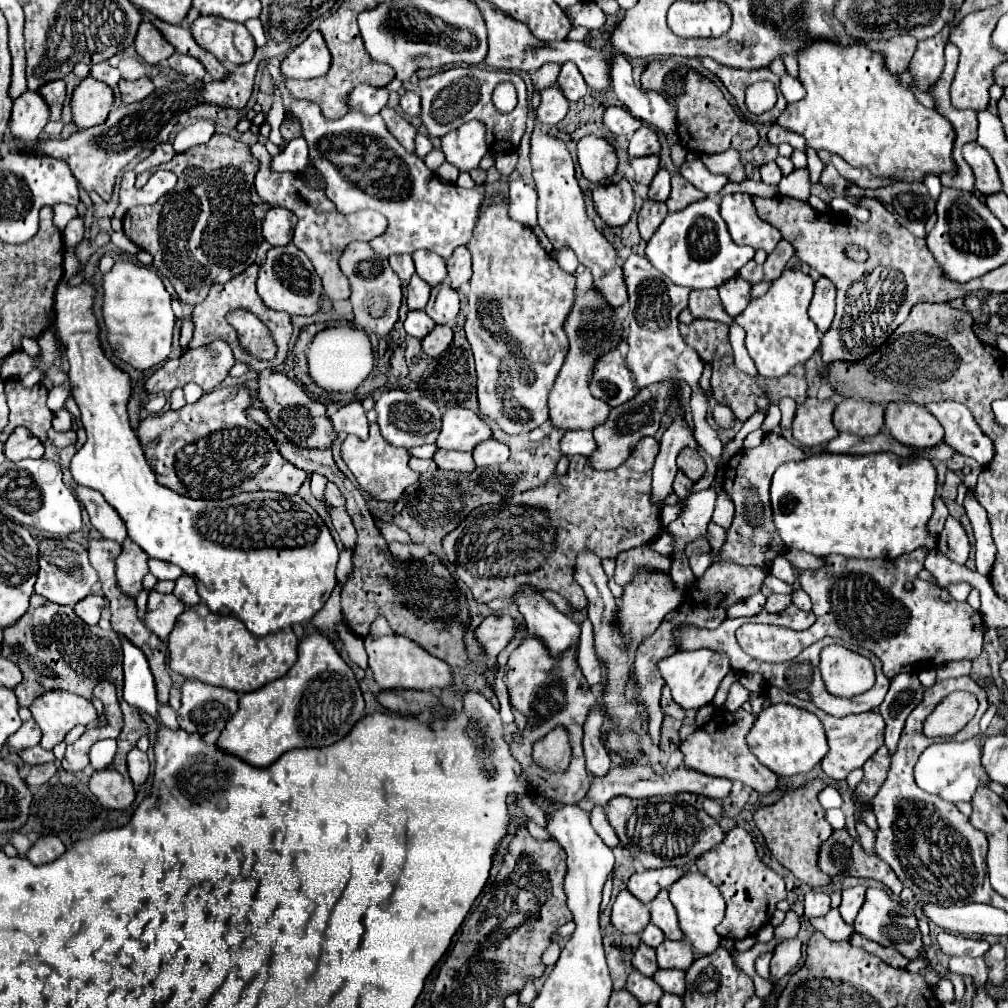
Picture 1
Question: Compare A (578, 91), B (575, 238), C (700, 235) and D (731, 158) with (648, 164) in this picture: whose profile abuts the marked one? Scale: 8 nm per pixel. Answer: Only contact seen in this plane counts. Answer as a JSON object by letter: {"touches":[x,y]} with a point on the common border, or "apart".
{"A":"apart","B":"apart","C":"apart","D":"apart"}

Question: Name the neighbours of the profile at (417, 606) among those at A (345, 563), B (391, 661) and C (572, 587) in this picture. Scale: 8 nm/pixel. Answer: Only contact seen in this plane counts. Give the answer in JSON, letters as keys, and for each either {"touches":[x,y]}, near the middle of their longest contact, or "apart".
{"A":{"touches":[351,568]},"B":{"touches":[425,649]},"C":{"touches":[449,566]}}

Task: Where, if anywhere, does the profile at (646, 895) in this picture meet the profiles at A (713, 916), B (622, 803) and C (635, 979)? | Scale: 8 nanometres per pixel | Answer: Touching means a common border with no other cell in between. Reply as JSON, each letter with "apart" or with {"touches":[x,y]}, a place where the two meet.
{"A":{"touches":[676,879]},"B":{"touches":[666,866]},"C":"apart"}

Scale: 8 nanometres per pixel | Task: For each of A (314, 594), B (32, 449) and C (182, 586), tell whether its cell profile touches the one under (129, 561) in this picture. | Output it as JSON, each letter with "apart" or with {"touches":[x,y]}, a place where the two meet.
{"A":{"touches":[138,546]},"B":"apart","C":"apart"}

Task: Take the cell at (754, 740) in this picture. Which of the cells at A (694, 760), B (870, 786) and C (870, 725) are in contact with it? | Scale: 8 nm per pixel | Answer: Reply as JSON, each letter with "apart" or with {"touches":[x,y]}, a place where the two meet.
{"A":{"touches":[755,755]},"B":"apart","C":{"touches":[816,716]}}

